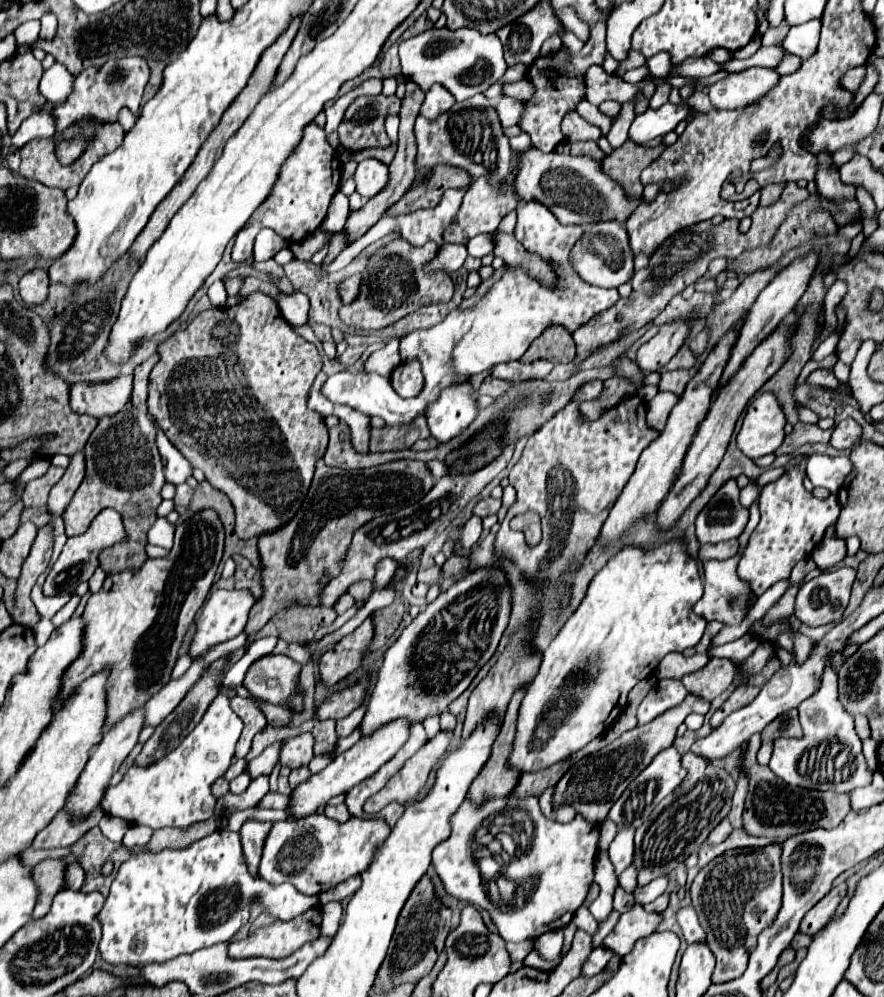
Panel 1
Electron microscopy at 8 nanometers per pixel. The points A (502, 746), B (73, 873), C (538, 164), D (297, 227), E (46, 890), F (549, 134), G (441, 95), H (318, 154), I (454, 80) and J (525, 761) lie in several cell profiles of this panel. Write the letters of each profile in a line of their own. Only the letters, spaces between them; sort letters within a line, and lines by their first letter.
A
B
C
D H
E
F
G
I
J

